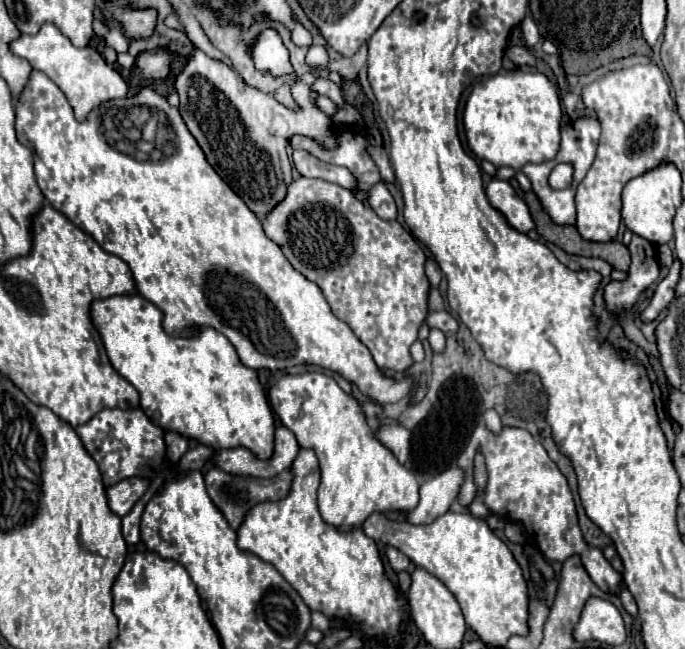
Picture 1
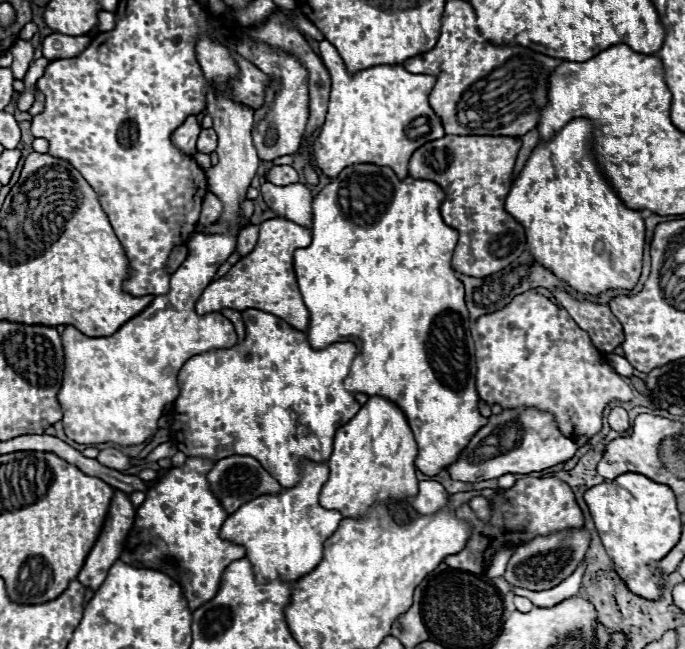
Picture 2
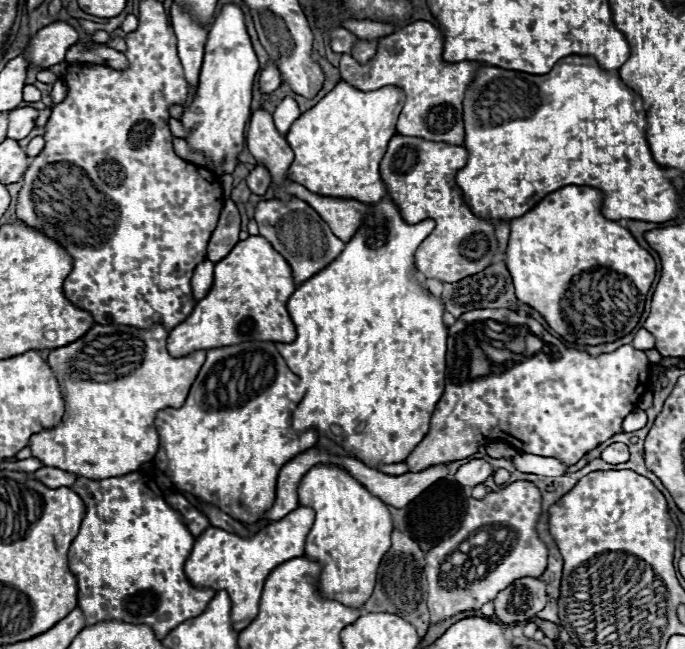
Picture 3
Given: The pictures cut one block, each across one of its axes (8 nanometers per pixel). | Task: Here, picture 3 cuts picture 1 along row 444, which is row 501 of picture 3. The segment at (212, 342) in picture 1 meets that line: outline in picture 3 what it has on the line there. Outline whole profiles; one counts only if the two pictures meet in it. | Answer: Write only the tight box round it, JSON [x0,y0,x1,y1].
[154,340,306,522]

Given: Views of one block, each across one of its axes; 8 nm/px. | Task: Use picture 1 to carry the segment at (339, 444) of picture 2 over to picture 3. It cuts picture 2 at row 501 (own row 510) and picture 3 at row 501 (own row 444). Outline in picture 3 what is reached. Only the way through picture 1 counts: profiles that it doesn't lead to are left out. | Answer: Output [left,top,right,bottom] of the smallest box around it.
[298,466,394,608]

